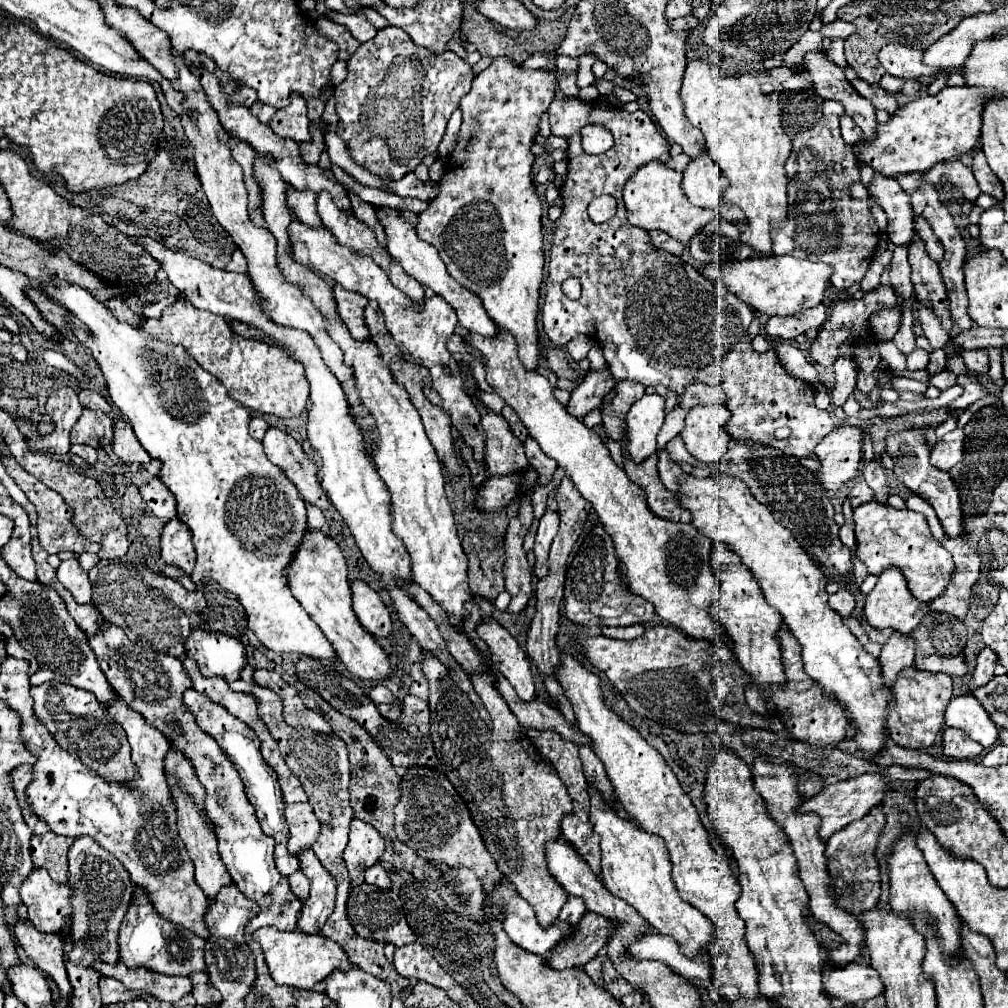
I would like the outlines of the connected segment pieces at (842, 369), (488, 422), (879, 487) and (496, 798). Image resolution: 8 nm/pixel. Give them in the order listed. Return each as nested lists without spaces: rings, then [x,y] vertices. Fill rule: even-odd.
[[[841,355],[841,359],[835,361],[833,369],[835,369],[835,383],[833,383],[833,391],[831,391],[831,399],[835,403],[835,407],[841,407],[847,397],[853,393],[855,389],[855,381],[857,381],[857,373],[855,373],[855,365],[851,361],[847,361],[849,357]]]
[[[485,403],[477,405],[483,407],[481,413],[481,427],[487,433],[487,469],[489,475],[509,475],[515,471],[523,471],[529,467],[523,443],[509,431],[507,421],[489,409]]]
[[[875,461],[871,463],[865,463],[863,467],[863,477],[867,481],[867,485],[873,489],[873,499],[877,503],[885,503],[887,497],[889,497],[889,487],[887,487],[887,479],[885,479],[885,473],[883,473],[883,467]]]
[[[423,653],[421,665],[423,665],[423,673],[429,679],[429,689],[431,689],[431,699],[429,699],[429,709],[431,709],[431,741],[435,745],[435,755],[439,759],[441,771],[447,775],[447,779],[453,783],[455,791],[467,803],[467,809],[471,811],[471,819],[479,827],[479,833],[483,835],[487,851],[497,861],[501,873],[515,887],[515,891],[535,909],[539,925],[543,929],[547,929],[547,927],[551,927],[557,921],[559,911],[565,905],[565,901],[569,899],[569,895],[555,881],[555,877],[551,877],[551,873],[547,869],[545,843],[561,839],[561,827],[559,827],[559,823],[561,823],[563,815],[571,815],[571,797],[567,795],[567,789],[561,783],[561,779],[555,773],[555,769],[553,769],[551,763],[547,763],[543,759],[541,761],[533,761],[521,749],[519,741],[515,739],[517,735],[521,735],[519,721],[509,711],[509,707],[503,701],[503,697],[499,697],[491,675],[475,675],[475,677],[471,677],[471,683],[473,683],[475,691],[479,693],[483,705],[489,709],[489,715],[491,715],[491,721],[493,721],[493,729],[485,727],[485,723],[483,723],[483,727],[479,727],[481,725],[479,713],[473,709],[471,701],[455,685],[455,681],[449,679],[445,665],[439,663],[437,657],[433,657],[431,653]]]

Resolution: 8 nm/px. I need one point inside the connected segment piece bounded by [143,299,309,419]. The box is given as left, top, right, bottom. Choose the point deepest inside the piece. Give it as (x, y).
(263, 378)

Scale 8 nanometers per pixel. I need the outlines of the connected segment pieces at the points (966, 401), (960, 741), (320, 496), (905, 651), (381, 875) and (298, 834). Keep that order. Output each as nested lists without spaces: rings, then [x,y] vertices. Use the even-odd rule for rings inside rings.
[[[959,375],[959,381],[965,385],[965,393],[963,393],[959,399],[951,401],[951,403],[947,405],[947,409],[967,409],[971,403],[975,403],[977,399],[981,399],[983,395],[987,395],[987,393],[985,393],[985,387],[983,387],[975,377]]]
[[[943,729],[943,753],[949,759],[977,759],[983,755],[983,747],[979,743],[975,743],[973,739],[969,739],[965,735],[965,731],[959,729]]]
[[[271,427],[263,439],[265,453],[271,463],[281,467],[285,475],[297,485],[305,503],[319,509],[329,509],[327,493],[317,479],[317,465],[305,455],[301,445],[287,433]]]
[[[893,633],[893,637],[883,645],[879,655],[879,665],[885,675],[887,687],[895,683],[895,677],[899,675],[901,669],[913,667],[913,659],[915,659],[915,639],[911,635]]]
[[[375,863],[373,867],[369,867],[369,869],[365,871],[365,883],[377,885],[377,887],[381,887],[381,889],[389,889],[389,887],[391,887],[389,875],[387,875],[385,869],[381,867],[381,863]]]
[[[293,803],[285,807],[289,827],[289,851],[297,855],[301,849],[311,847],[319,835],[319,821],[307,803]]]

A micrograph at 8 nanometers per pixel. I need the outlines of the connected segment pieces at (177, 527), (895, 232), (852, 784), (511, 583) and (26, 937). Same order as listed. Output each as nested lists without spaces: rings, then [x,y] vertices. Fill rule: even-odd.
[[[171,519],[161,531],[161,559],[167,565],[175,565],[185,573],[193,571],[195,551],[191,543],[191,531],[179,519]]]
[[[875,175],[869,193],[887,213],[889,241],[893,245],[911,247],[915,231],[913,231],[913,211],[909,195],[901,189],[901,185],[895,179],[885,179],[883,175]]]
[[[867,773],[867,775],[859,775],[855,779],[847,779],[847,781],[837,781],[827,785],[819,795],[805,800],[799,807],[800,813],[815,812],[821,815],[821,829],[819,835],[823,841],[827,841],[833,833],[841,831],[843,827],[847,827],[851,821],[857,821],[861,817],[865,817],[865,813],[879,805],[885,797],[885,791],[889,791],[889,781],[887,777],[879,777],[877,773]]]
[[[533,489],[523,495],[519,515],[511,521],[507,531],[507,565],[505,565],[505,587],[511,593],[511,603],[507,607],[509,613],[519,613],[525,609],[529,595],[533,593],[531,585],[531,567],[527,563],[527,555],[523,551],[523,537],[533,523],[533,509],[531,509],[531,495]]]
[[[17,919],[13,925],[13,933],[19,945],[23,947],[23,951],[27,953],[27,957],[31,957],[41,971],[51,975],[53,981],[59,985],[61,995],[69,999],[71,983],[65,971],[65,953],[63,953],[61,937],[35,931],[29,919]]]

